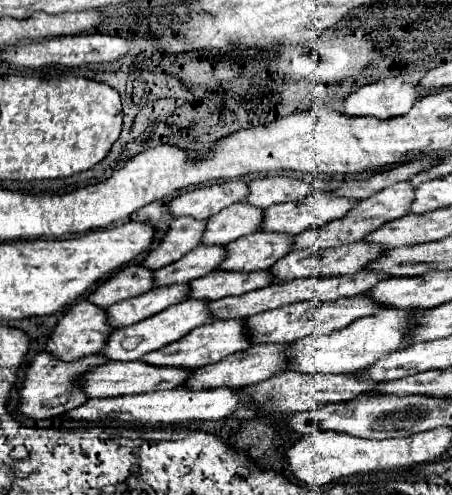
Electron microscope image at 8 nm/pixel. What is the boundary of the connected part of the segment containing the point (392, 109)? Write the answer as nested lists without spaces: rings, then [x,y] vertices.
[[[413,72],[361,86],[347,96],[343,110],[347,116],[375,116],[379,120],[401,116],[417,102],[421,78],[423,72]]]

